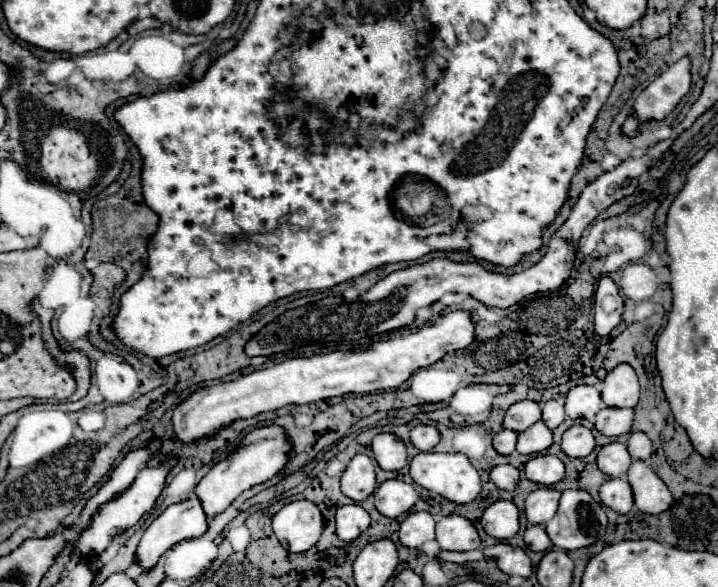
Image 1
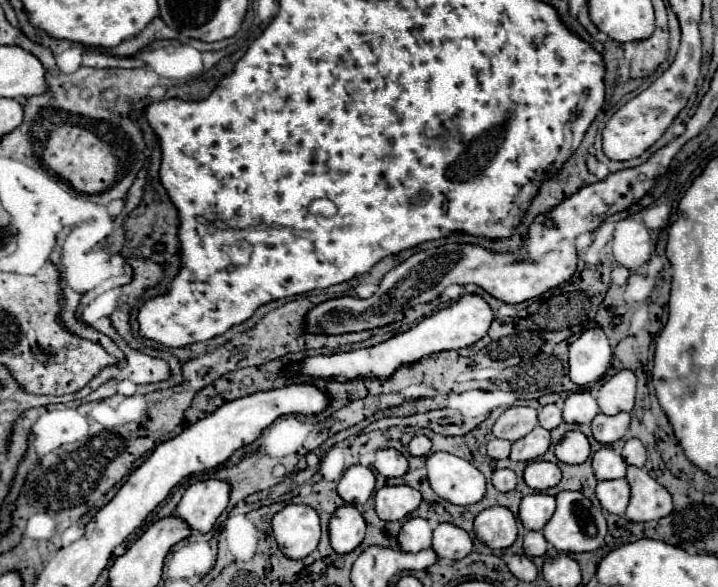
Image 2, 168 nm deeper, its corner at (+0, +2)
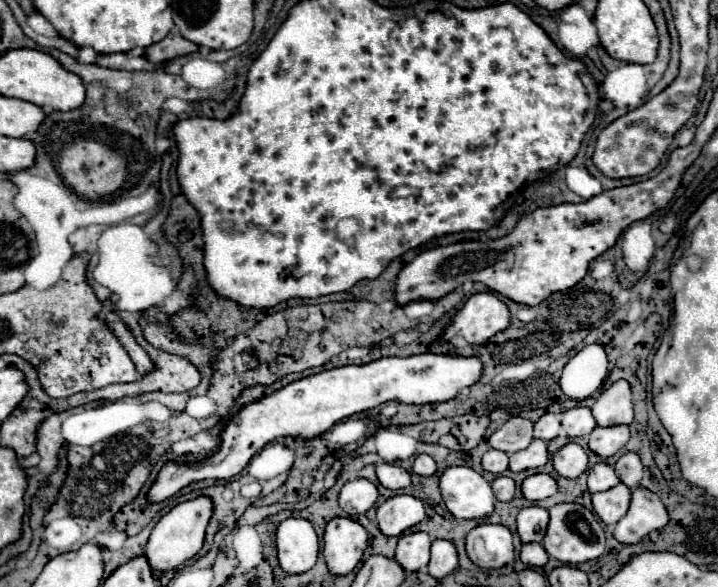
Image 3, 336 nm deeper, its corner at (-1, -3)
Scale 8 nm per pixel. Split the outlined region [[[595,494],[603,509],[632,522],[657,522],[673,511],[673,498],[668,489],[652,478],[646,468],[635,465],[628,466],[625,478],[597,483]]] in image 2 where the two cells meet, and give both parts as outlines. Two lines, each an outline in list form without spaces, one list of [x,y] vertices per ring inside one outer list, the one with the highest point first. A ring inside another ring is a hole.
[[[629,465],[625,477],[630,484],[631,499],[623,519],[632,522],[657,522],[673,511],[668,489],[652,478],[646,468]]]
[[[625,478],[600,481],[595,494],[603,509],[622,517],[631,499],[630,484]]]

